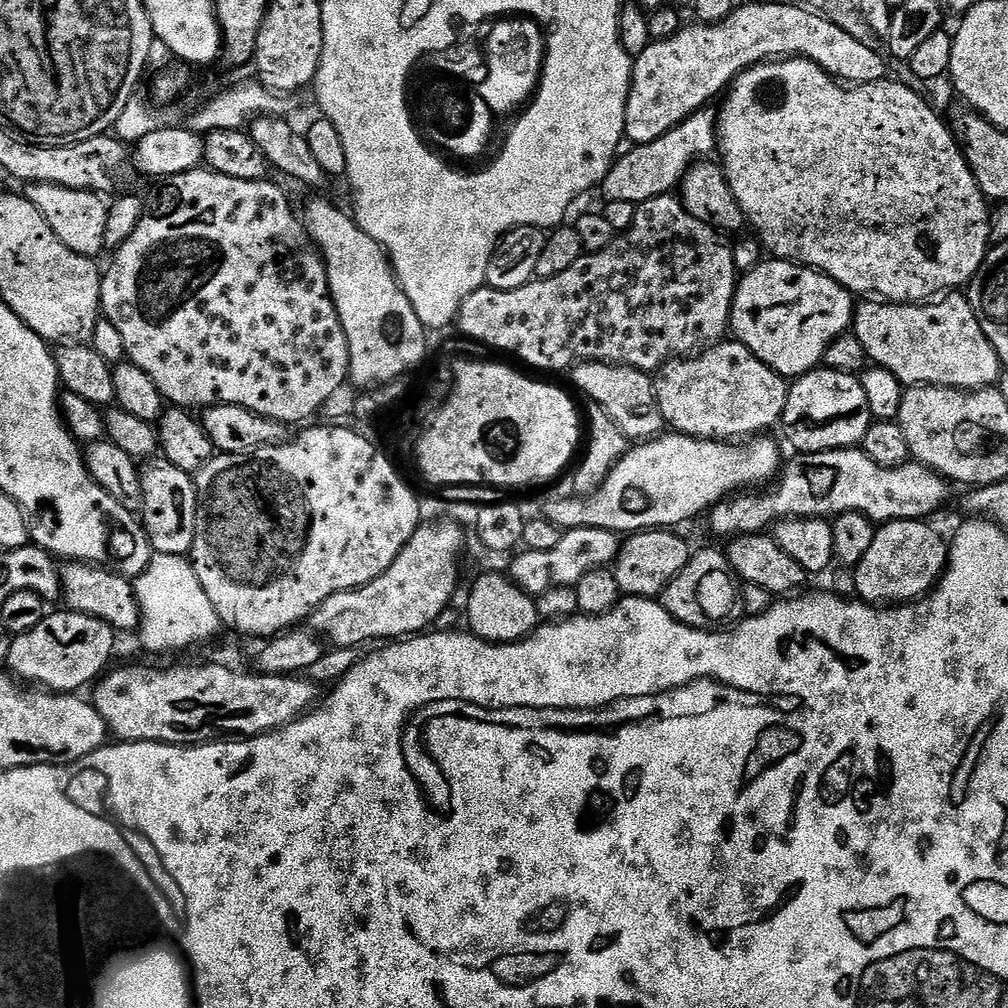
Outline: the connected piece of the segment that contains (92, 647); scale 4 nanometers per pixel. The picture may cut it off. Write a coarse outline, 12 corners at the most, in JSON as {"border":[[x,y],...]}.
{"border":[[52,610],[12,637],[17,681],[76,694],[105,675],[116,629]]}

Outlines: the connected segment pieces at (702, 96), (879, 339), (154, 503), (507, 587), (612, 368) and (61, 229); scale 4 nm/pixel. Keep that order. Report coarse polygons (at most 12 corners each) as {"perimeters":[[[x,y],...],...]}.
{"perimeters":[[[733,7],[635,57],[624,135],[654,142],[770,60],[848,86],[883,55],[808,8]],[[967,295],[868,300],[854,331],[901,384],[999,385]],[[168,460],[140,468],[153,553],[187,557],[195,479]],[[505,573],[468,592],[466,628],[513,644],[540,623],[535,599]],[[582,362],[572,384],[629,442],[665,431],[654,380]],[[29,184],[28,201],[62,246],[105,251],[101,193]]]}

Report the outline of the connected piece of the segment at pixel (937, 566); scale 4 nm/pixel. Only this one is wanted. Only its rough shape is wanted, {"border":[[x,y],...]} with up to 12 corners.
{"border":[[924,520],[877,527],[854,569],[863,603],[935,589],[950,544]]}

